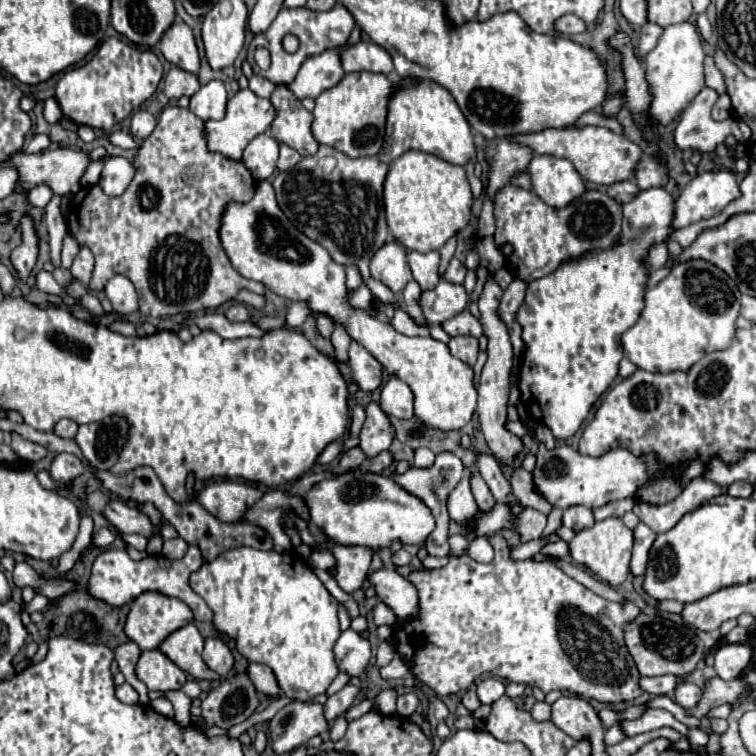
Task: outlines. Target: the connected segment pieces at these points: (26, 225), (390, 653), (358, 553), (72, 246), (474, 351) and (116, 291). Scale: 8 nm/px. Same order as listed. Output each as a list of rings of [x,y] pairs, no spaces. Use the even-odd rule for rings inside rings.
[[[24,214],[20,220],[22,228],[22,244],[12,250],[12,264],[18,270],[18,278],[26,280],[38,260],[38,234],[34,228],[34,220],[30,214]]]
[[[382,641],[376,652],[376,666],[384,667],[391,662],[395,654],[395,649],[387,641]]]
[[[322,542],[324,550],[330,550],[338,562],[336,580],[346,593],[361,589],[372,562],[372,548],[366,546],[342,546],[334,542]]]
[[[68,234],[64,238],[64,246],[62,246],[62,268],[70,268],[72,266],[72,260],[78,254],[78,250],[80,250],[78,242],[74,240],[74,236]]]
[[[454,336],[448,342],[448,348],[456,358],[460,358],[468,364],[474,364],[476,356],[478,356],[478,338],[474,338],[474,336]]]
[[[116,274],[114,278],[110,278],[106,288],[104,288],[104,292],[106,292],[108,300],[112,302],[114,312],[118,312],[118,314],[130,314],[130,312],[138,310],[136,288],[134,288],[134,284],[126,276]]]

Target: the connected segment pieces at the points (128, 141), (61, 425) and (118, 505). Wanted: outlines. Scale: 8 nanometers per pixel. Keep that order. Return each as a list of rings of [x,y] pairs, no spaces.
[[[118,130],[118,132],[110,134],[110,136],[108,136],[108,140],[110,140],[112,144],[120,146],[120,148],[138,148],[136,140],[134,140],[128,132],[124,132],[124,130]]]
[[[60,420],[54,428],[54,434],[58,434],[60,438],[74,438],[76,436],[76,430],[78,430],[78,424],[74,420]]]
[[[112,500],[106,510],[104,510],[104,516],[108,518],[108,522],[118,528],[120,532],[126,532],[126,534],[142,534],[142,536],[150,536],[150,534],[156,534],[156,526],[152,526],[152,522],[148,520],[148,516],[136,508],[130,508],[126,506],[122,500]]]

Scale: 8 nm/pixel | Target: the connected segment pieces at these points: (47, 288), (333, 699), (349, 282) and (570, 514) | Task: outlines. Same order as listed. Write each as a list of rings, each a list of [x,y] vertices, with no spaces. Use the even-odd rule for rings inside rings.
[[[40,270],[36,274],[36,288],[46,292],[46,294],[56,294],[56,296],[62,296],[62,288],[58,286],[58,282],[54,280],[54,276],[46,270]]]
[[[348,684],[348,686],[344,686],[340,692],[336,692],[334,696],[330,696],[330,698],[326,700],[326,704],[324,704],[324,718],[326,718],[328,722],[336,720],[340,714],[344,714],[344,712],[352,706],[356,694],[358,694],[358,686]]]
[[[346,266],[346,286],[350,290],[358,290],[362,286],[362,276],[358,266]]]
[[[572,506],[568,510],[564,510],[564,520],[562,524],[572,528],[574,532],[580,532],[584,528],[590,528],[594,524],[594,514],[590,508],[584,508],[584,506]]]

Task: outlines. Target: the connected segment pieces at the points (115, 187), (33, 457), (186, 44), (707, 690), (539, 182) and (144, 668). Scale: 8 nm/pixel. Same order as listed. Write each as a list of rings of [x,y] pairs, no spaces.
[[[112,156],[106,160],[100,176],[100,186],[108,196],[120,196],[132,182],[134,168],[132,162],[122,156]]]
[[[12,432],[12,450],[24,458],[24,460],[30,460],[30,462],[38,462],[40,458],[46,456],[46,448],[36,444],[36,442],[30,442],[30,440],[24,440],[20,434]]]
[[[176,20],[166,30],[166,34],[160,40],[160,52],[170,64],[198,76],[198,72],[200,72],[198,48],[196,48],[192,30],[182,20]]]
[[[710,678],[706,680],[706,686],[704,686],[704,692],[702,692],[702,698],[696,706],[688,708],[686,714],[690,716],[696,716],[696,718],[702,718],[706,716],[712,708],[720,706],[720,704],[728,704],[728,702],[734,702],[740,694],[748,694],[748,688],[746,684],[742,682],[742,678],[734,678],[734,680],[722,680],[722,678]]]
[[[532,156],[528,164],[532,190],[540,200],[552,208],[562,208],[580,194],[584,194],[584,182],[572,162],[554,156]]]
[[[144,650],[136,662],[136,676],[148,690],[180,690],[186,682],[184,672],[160,650]]]

